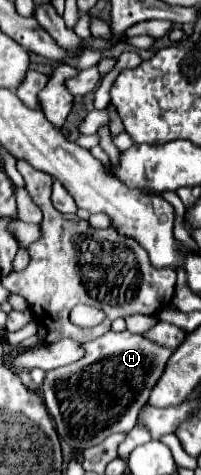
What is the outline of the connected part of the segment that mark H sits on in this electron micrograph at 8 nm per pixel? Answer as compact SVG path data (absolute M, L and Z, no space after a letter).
M109 330L101 338L85 344L85 356L77 364L69 364L65 368L57 368L45 376L45 406L55 420L59 436L71 444L75 450L85 450L101 444L109 434L115 432L131 432L137 422L139 408L149 400L151 388L157 384L161 374L165 372L165 364L169 356L175 352L165 346L157 346L149 338L141 334L113 332Z

